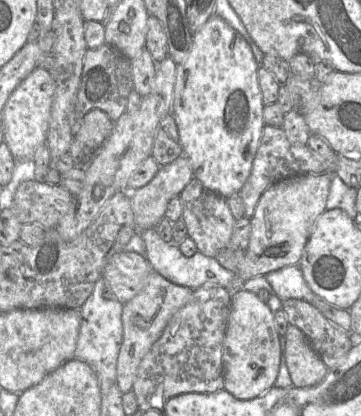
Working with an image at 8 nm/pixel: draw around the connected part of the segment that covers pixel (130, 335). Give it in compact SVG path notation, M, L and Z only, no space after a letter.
M151 270L144 287L123 306L123 340L117 361L117 383L125 394L133 389L139 365L153 344L160 338L172 316L186 305L194 290L174 284Z

